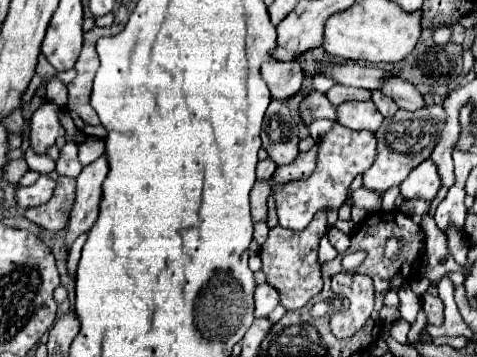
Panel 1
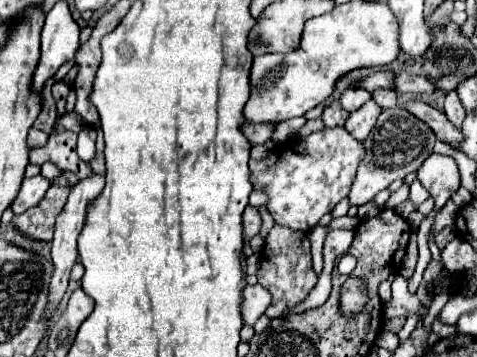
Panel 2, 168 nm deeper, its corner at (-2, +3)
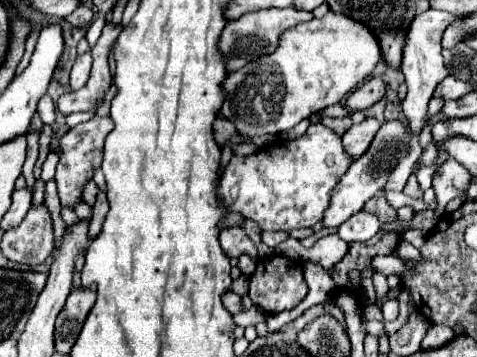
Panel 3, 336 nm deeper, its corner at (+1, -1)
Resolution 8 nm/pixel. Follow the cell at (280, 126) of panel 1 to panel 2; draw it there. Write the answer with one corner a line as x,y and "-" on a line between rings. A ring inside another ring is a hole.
245,122
243,126
243,134
247,136
247,140
255,146
255,144
267,144
275,132
275,122
259,122
259,124
251,124
251,122

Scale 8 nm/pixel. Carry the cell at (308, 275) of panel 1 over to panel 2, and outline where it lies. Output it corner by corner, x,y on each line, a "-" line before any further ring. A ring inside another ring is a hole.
275,224
265,238
261,268
257,272
259,284
265,286
273,296
271,306
265,312
268,318
272,320
281,317
285,311
301,303
315,287
319,276
315,274
315,270
307,270
307,264
311,264
311,242
307,234
-
287,296
289,296
289,302
287,302

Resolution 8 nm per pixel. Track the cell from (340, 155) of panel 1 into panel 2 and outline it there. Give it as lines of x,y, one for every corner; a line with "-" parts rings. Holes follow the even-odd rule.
343,126
323,128
307,136
305,142
275,146
265,160
251,160
251,182
255,188
265,188
269,192
267,210
277,224
309,232
323,214
331,212
339,200
349,194
363,158
363,142
357,142

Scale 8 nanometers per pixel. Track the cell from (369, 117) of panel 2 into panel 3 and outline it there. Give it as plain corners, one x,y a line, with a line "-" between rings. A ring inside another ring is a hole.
366,118
362,124
354,124
348,130
348,134
344,134
344,138
342,138
346,154
352,160
360,158
368,150
368,146
372,144
378,128
380,128
380,122
376,118

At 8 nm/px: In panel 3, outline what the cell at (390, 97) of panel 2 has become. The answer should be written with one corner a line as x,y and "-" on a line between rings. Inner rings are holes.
370,78
350,94
346,104
350,110
366,110
372,104
376,104
382,96
384,96
384,82
380,78

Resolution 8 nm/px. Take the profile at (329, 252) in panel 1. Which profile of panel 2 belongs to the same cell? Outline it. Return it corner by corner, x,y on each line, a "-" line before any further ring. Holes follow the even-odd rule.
315,226
309,230
309,240
311,240
311,254
313,254
313,268
319,274
323,268
323,242
325,236
329,234
329,226

